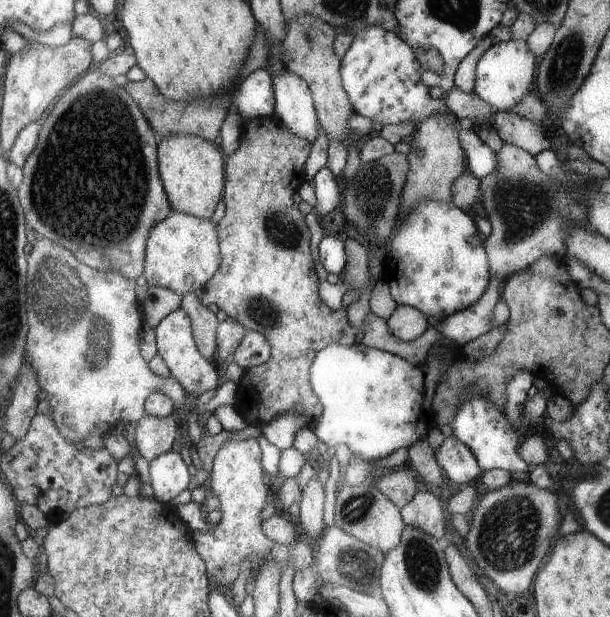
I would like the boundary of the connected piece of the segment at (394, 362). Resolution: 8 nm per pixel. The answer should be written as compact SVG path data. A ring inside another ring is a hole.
M361 342L348 346L330 343L314 357L312 367L309 369L310 386L322 407L316 425L309 430L318 439L318 443L324 443L323 448L344 445L351 453L356 453L365 459L380 460L400 447L410 448L414 441L427 437L430 432L432 418L426 393L434 395L434 389L444 379L448 365L450 361L438 357L436 353L432 355L430 361L411 365L398 355L364 346Z

